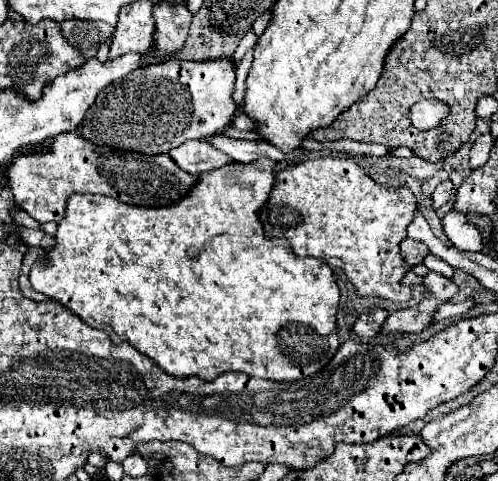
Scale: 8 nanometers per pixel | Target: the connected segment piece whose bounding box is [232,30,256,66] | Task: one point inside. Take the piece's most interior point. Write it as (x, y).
(249, 40)

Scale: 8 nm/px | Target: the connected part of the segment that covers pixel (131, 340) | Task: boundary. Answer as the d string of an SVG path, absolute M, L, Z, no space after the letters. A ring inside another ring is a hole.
M260 158L248 164L226 164L222 168L202 172L200 184L194 186L194 190L180 200L174 206L168 208L138 208L138 206L126 206L124 202L118 202L110 196L92 196L92 194L76 194L70 196L66 206L66 216L58 224L56 232L56 248L48 250L46 256L50 256L48 264L36 262L30 272L32 288L68 310L72 310L76 316L80 316L88 326L104 330L114 344L128 342L138 352L152 358L164 372L176 378L188 378L198 376L200 380L212 380L224 372L244 372L254 378L268 378L276 382L292 382L298 378L312 376L314 372L322 370L330 358L336 354L340 340L338 340L338 326L336 326L336 312L338 312L338 300L340 290L334 280L332 268L318 258L298 258L294 256L290 244L285 238L270 239L264 236L262 224L258 220L256 210L264 206L272 188L274 168L278 162L269 158Z

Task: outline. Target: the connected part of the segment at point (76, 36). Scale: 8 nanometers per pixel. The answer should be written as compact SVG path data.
M62 22L62 32L64 32L64 38L76 46L78 50L82 50L88 58L96 58L96 46L104 44L112 32L114 32L114 26L108 26L108 24L102 24L102 28L98 26L82 26L82 22Z

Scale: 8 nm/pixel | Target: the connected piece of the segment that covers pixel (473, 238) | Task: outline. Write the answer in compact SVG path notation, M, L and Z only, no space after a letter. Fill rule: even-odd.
M450 208L450 212L444 214L442 218L444 232L448 240L460 248L460 250L472 250L472 252L482 252L482 238L476 226L466 222L466 216Z

